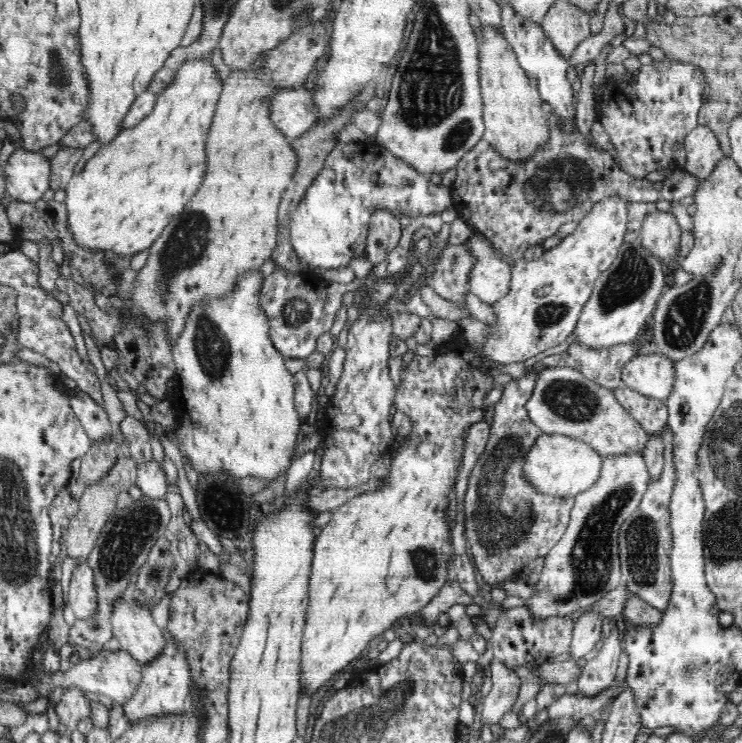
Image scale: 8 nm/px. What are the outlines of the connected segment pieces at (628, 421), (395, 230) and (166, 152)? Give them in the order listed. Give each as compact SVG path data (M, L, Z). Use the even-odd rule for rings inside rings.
M546 366L538 374L526 411L531 422L546 434L561 434L589 444L600 456L643 452L648 433L617 402L612 390L588 380L570 367Z
M376 208L376 212L370 214L370 222L368 222L366 258L374 266L380 264L398 246L400 236L402 236L402 228L398 218L385 208Z
M190 58L178 68L170 86L156 95L156 106L154 110L150 110L152 114L143 118L138 126L123 130L114 140L101 146L64 188L67 225L78 246L98 252L113 252L116 256L132 257L148 250L172 218L176 220L182 214L186 202L200 188L206 170L206 139L223 84L217 80L210 58Z

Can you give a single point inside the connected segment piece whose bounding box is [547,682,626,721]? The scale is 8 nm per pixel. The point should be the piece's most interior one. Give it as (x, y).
(578, 706)

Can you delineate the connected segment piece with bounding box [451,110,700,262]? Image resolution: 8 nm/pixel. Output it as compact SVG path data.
M552 112L550 114L546 114L546 123L548 123L548 129L550 129L550 140L532 156L532 158L526 158L526 160L520 160L520 162L514 162L513 160L508 160L504 158L497 150L494 150L494 147L491 144L488 144L483 138L478 140L478 144L472 148L472 150L468 150L466 154L462 158L460 158L460 162L457 162L457 177L452 185L452 200L453 200L453 208L455 212L462 217L466 222L469 222L472 228L480 233L482 233L495 248L499 248L500 252L504 254L504 256L508 256L508 258L512 258L519 262L523 260L523 256L525 253L529 251L528 248L530 246L534 246L536 244L542 245L543 241L546 238L550 238L553 234L556 234L558 228L562 226L562 224L566 224L566 222L577 222L579 223L589 212L591 207L596 204L596 202L600 202L604 200L604 198L608 198L610 196L614 196L614 194L620 194L622 198L629 200L629 202L656 202L659 200L680 200L685 196L693 196L697 186L700 184L697 178L694 178L691 174L688 174L682 168L677 168L672 174L669 174L664 180L659 182L651 182L646 177L643 179L637 179L636 177L630 176L628 173L624 172L618 166L618 163L614 161L614 158L611 158L611 155L599 148L596 143L592 144L589 138L585 138L585 136L577 130L577 128L572 128L572 130L565 130L563 126L561 126L561 122L559 122L560 118L557 118L557 114Z

